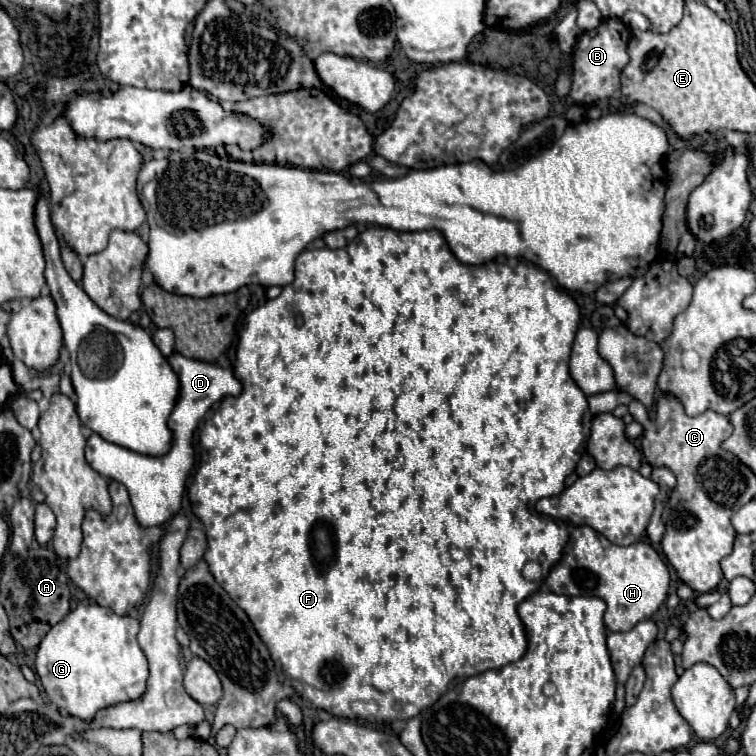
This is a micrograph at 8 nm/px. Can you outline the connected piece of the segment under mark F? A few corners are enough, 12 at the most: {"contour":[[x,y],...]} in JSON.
{"contour":[[306,249],[188,489],[282,683],[526,653],[592,413],[570,293]]}

